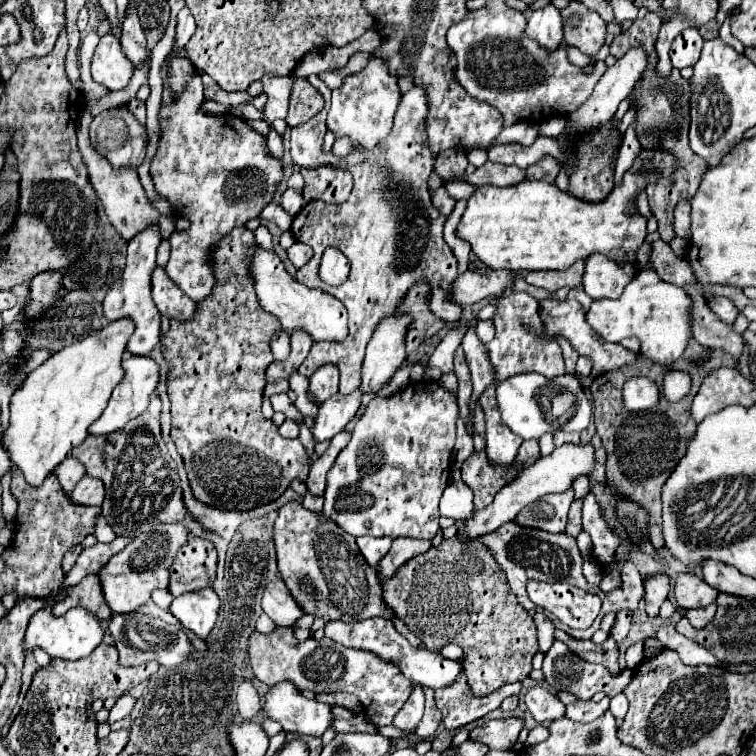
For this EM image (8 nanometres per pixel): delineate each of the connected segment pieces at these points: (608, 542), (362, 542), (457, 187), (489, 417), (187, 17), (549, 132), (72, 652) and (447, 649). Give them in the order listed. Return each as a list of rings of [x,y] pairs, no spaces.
[[[589,493],[583,503],[583,531],[591,535],[591,557],[599,565],[611,567],[619,547],[619,535],[609,527],[593,493]]]
[[[359,537],[357,545],[361,555],[369,561],[369,565],[377,567],[379,561],[389,553],[393,539],[389,537]]]
[[[449,181],[449,183],[443,183],[443,189],[447,191],[447,195],[449,197],[453,197],[453,199],[469,199],[471,195],[473,195],[473,191],[475,191],[475,187],[473,185],[469,185],[469,183],[463,183],[463,181]]]
[[[483,409],[487,433],[485,433],[485,453],[489,461],[497,467],[509,467],[517,455],[519,445],[523,443],[503,421],[499,413],[491,413],[491,409]]]
[[[183,7],[179,11],[179,15],[177,15],[177,29],[175,29],[175,45],[173,45],[173,49],[185,47],[185,43],[193,35],[193,31],[195,31],[195,19],[189,13],[189,9]]]
[[[553,115],[553,117],[547,117],[543,123],[541,123],[541,135],[545,137],[557,137],[565,131],[565,117],[563,115]]]
[[[49,603],[31,617],[27,633],[25,633],[25,649],[33,649],[37,645],[37,647],[45,649],[49,653],[49,657],[75,661],[75,659],[83,659],[83,657],[91,655],[95,651],[95,647],[101,645],[103,635],[105,635],[103,621],[95,613],[91,613],[89,609],[73,607],[65,615],[55,617],[53,605]]]
[[[453,643],[445,645],[445,647],[441,649],[441,655],[443,655],[443,657],[449,657],[449,659],[453,659],[453,661],[457,661],[457,663],[463,665],[463,649],[457,647],[457,645],[453,645]]]

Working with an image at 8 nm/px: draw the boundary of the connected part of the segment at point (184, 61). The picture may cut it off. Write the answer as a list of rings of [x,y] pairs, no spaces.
[[[171,57],[167,63],[167,81],[169,81],[169,89],[173,91],[173,95],[179,95],[181,91],[185,91],[187,83],[193,79],[195,75],[195,67],[191,65],[191,61],[187,57]]]

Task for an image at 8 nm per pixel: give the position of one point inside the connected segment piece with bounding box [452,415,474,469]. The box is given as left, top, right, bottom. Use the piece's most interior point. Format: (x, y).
(464, 447)

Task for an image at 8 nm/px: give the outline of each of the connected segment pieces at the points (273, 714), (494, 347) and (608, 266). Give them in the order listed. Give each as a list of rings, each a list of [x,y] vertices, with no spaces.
[[[281,681],[269,687],[263,705],[263,713],[277,721],[285,731],[315,737],[321,737],[331,727],[329,709],[327,703],[303,697],[291,681]]]
[[[509,293],[509,295],[505,295],[499,301],[499,309],[493,315],[493,321],[495,321],[497,333],[495,333],[495,339],[491,343],[487,343],[487,349],[489,349],[489,357],[493,361],[497,379],[505,379],[505,377],[511,377],[511,375],[517,375],[517,373],[537,372],[543,373],[547,377],[557,377],[557,375],[565,373],[561,347],[557,345],[557,341],[553,337],[543,335],[543,321],[539,317],[539,303],[531,295],[527,295],[527,293]]]
[[[593,253],[585,261],[583,289],[587,295],[595,297],[619,297],[621,289],[635,277],[637,267],[625,261],[613,261],[601,253]]]

